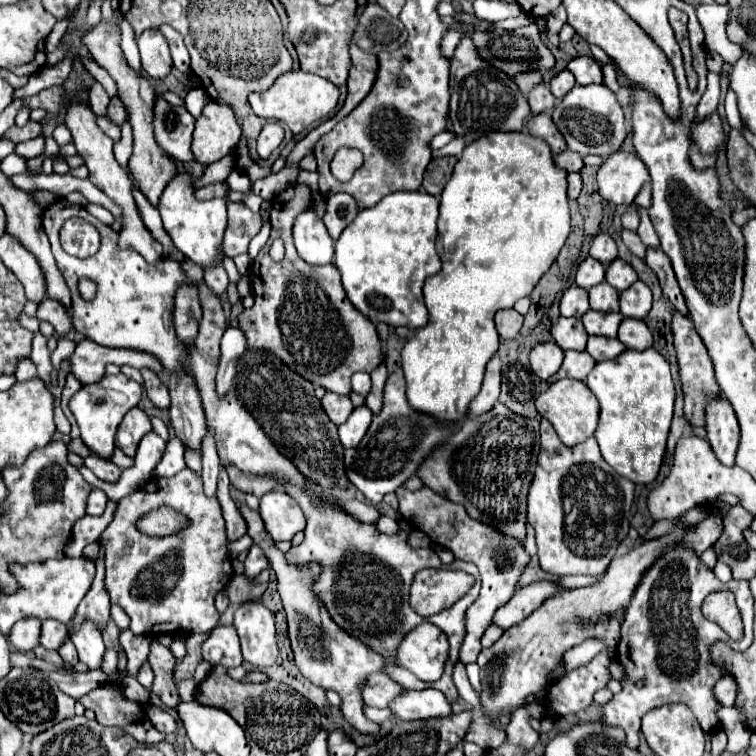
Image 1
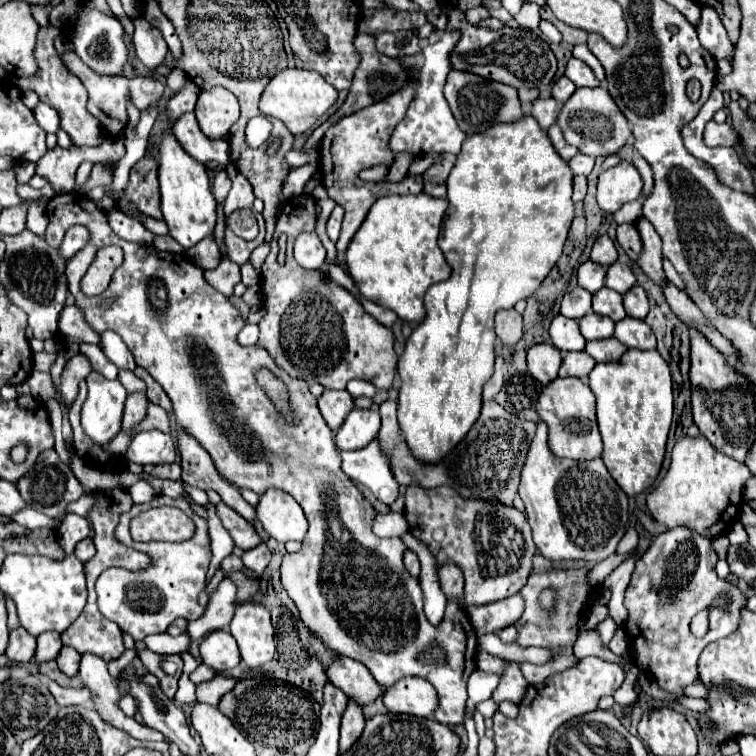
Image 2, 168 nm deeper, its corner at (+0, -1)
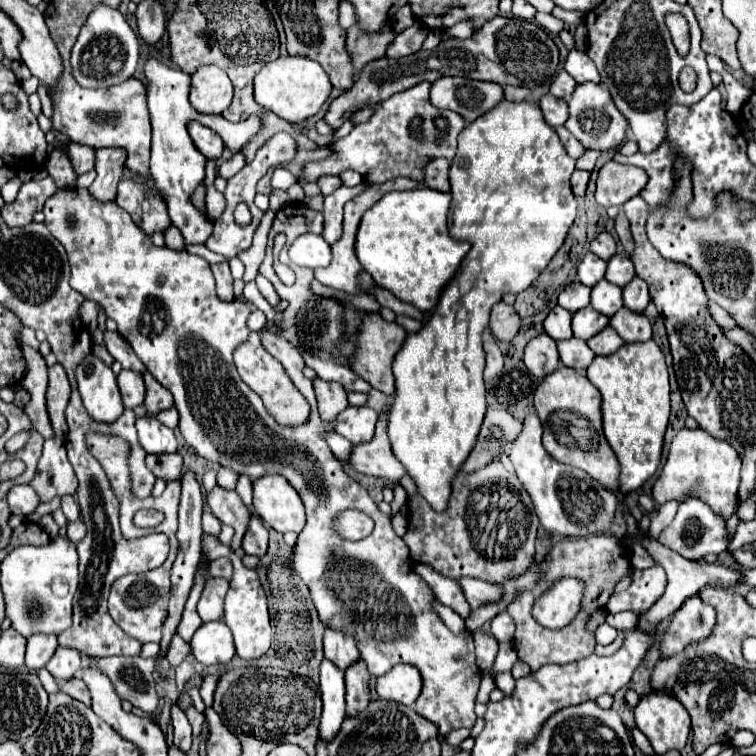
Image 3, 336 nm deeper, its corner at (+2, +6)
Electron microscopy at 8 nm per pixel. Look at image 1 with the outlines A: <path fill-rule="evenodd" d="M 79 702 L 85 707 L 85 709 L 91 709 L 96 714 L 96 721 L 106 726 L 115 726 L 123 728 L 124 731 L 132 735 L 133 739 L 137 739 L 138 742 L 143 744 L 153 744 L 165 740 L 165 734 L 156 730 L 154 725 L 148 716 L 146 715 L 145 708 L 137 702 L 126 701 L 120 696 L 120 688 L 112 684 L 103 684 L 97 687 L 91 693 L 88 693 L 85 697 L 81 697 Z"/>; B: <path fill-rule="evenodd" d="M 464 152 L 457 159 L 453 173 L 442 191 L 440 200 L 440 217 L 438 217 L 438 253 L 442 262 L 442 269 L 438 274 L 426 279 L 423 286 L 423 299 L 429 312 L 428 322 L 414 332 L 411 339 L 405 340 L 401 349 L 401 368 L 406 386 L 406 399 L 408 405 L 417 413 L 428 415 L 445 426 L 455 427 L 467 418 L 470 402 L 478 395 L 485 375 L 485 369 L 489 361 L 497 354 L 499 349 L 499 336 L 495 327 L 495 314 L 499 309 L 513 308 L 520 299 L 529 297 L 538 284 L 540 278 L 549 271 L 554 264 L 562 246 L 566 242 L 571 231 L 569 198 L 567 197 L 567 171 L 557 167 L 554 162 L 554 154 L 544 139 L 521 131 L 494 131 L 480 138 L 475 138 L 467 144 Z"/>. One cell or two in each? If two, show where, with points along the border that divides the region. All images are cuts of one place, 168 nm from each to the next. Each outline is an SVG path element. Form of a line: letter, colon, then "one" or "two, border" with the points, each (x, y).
A: one
B: one

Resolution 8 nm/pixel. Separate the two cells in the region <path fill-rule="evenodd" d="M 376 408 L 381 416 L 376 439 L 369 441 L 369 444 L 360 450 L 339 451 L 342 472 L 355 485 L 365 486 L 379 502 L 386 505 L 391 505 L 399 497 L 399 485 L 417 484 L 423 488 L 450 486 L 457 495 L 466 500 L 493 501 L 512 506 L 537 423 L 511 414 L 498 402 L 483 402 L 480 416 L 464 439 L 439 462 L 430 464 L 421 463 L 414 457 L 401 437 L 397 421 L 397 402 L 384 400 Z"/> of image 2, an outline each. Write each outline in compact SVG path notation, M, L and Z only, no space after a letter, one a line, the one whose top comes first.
M384 400L376 406L381 416L379 428L380 443L389 457L393 477L399 485L436 488L450 486L460 497L466 500L484 500L512 506L518 493L521 472L528 455L529 445L537 429L537 423L523 420L511 414L498 402L483 402L480 416L464 436L464 439L452 448L451 453L433 464L421 463L410 451L400 435L397 421L397 402Z
M379 437L360 450L339 451L341 469L357 486L365 486L379 502L391 505L399 497L399 482L393 477L388 455Z

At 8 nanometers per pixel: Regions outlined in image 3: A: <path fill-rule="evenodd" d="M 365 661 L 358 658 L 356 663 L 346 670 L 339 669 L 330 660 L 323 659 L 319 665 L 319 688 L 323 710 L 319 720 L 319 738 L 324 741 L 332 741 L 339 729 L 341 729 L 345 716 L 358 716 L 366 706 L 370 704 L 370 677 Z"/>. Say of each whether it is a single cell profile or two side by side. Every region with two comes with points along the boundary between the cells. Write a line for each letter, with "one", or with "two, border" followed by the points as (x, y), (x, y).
A: two, border (345, 670), (344, 702), (347, 715)

